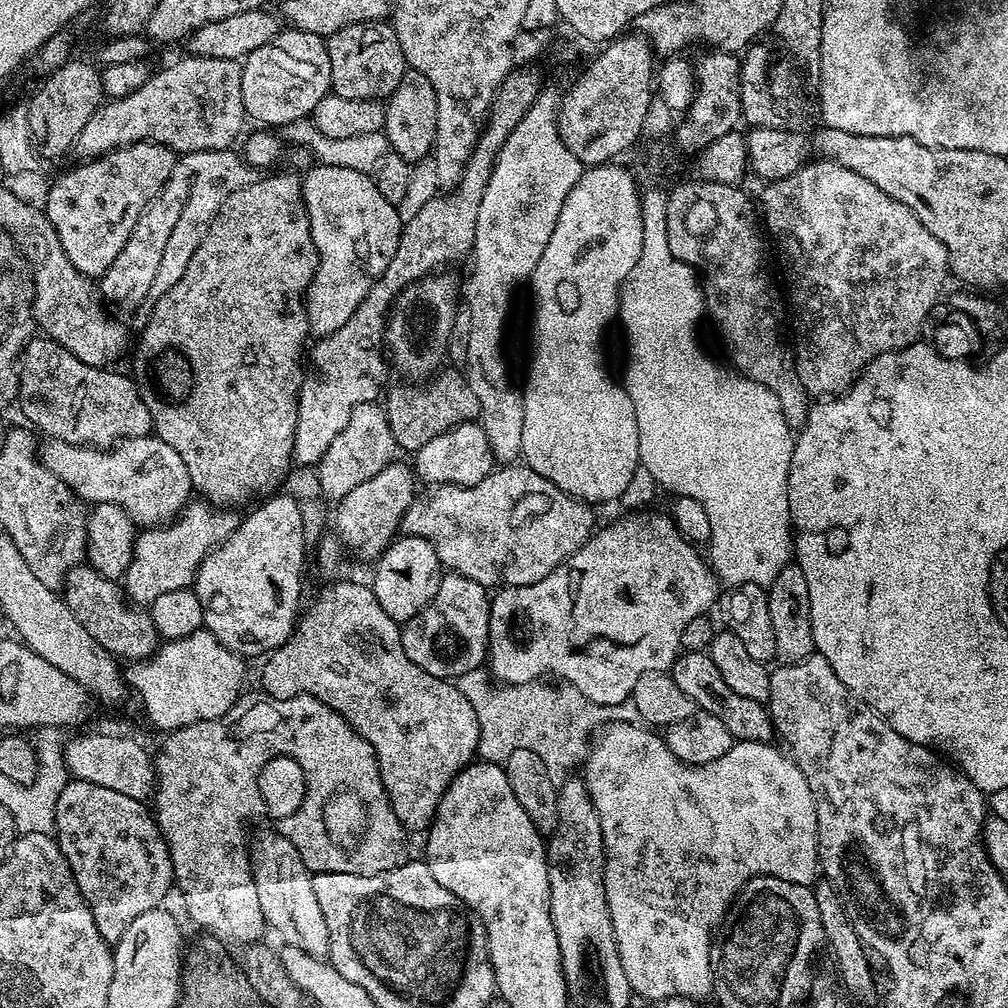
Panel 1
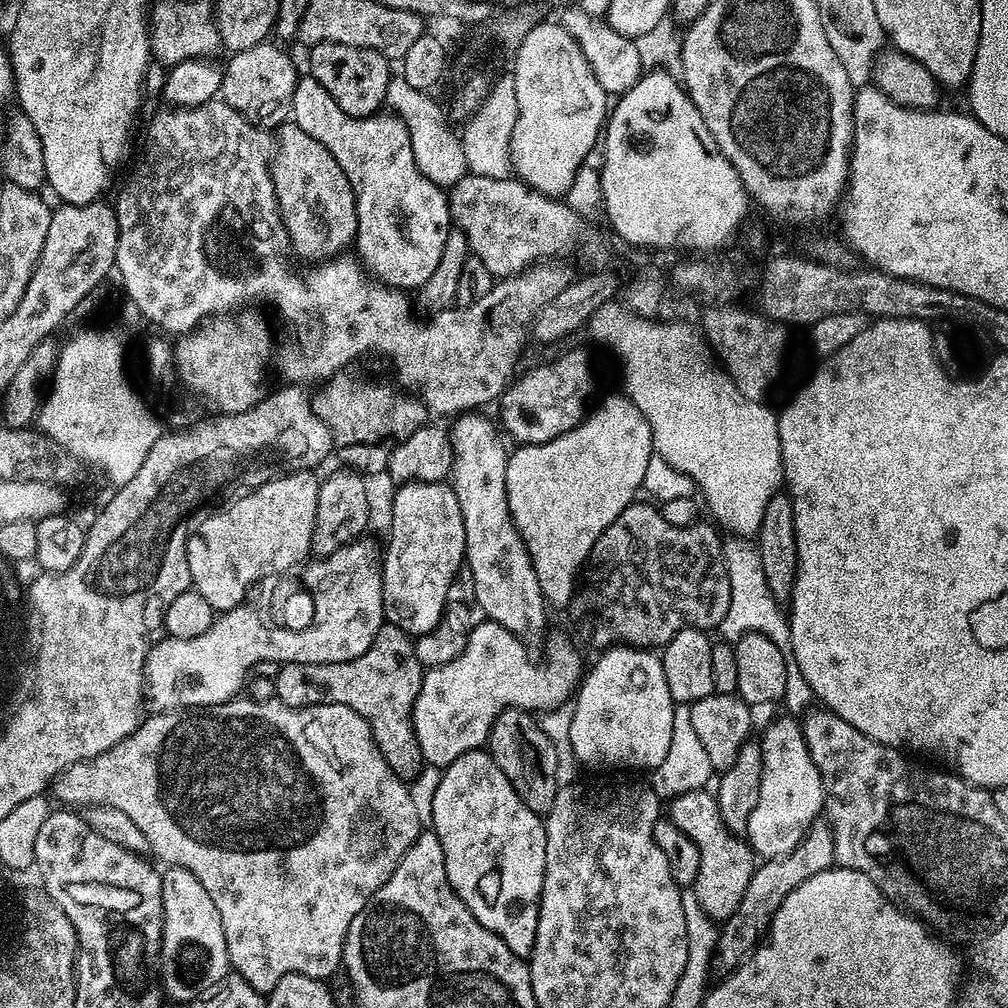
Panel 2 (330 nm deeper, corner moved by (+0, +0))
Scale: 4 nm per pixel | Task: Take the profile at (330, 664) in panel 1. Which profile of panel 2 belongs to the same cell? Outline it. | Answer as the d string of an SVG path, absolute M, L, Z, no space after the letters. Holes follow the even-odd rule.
M386 622L375 635L370 650L350 662L282 664L281 672L274 679L275 699L292 708L336 704L354 710L370 726L390 770L394 770L400 780L412 782L424 764L412 722L413 704L421 689L423 673L413 639Z

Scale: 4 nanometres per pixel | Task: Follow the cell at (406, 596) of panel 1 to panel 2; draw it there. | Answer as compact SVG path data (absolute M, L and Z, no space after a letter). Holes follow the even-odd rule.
M412 480L395 490L397 492L392 496L392 537L388 540L388 549L385 547L382 552L384 618L387 623L415 638L434 630L442 618L444 605L450 600L448 591L456 580L456 571L465 563L466 530L462 526L462 510L451 483Z

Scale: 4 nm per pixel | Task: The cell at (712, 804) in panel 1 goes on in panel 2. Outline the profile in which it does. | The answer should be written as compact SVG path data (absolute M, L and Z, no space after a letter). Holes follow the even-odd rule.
M784 714L781 720L774 721L765 730L764 737L759 737L758 743L764 763L762 786L758 790L758 806L754 806L754 814L750 814L746 839L757 857L785 856L790 854L790 850L794 850L794 846L798 846L798 842L802 842L810 826L817 823L818 817L824 811L822 778L818 766L814 766L814 758L810 758L810 750L806 746L804 729L799 719Z

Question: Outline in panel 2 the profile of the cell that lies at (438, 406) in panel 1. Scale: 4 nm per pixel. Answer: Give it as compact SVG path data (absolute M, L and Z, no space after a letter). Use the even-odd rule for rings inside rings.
M337 374L331 380L321 383L315 389L317 392L311 393L312 408L323 418L332 431L335 455L337 457L340 455L348 463L345 465L349 469L361 474L369 474L368 472L387 473L388 459L393 450L402 442L406 442L406 438L410 438L410 434L414 434L429 423L429 408L421 402L419 396L401 390L395 383L368 384L364 388L363 382L358 377L348 375Z

